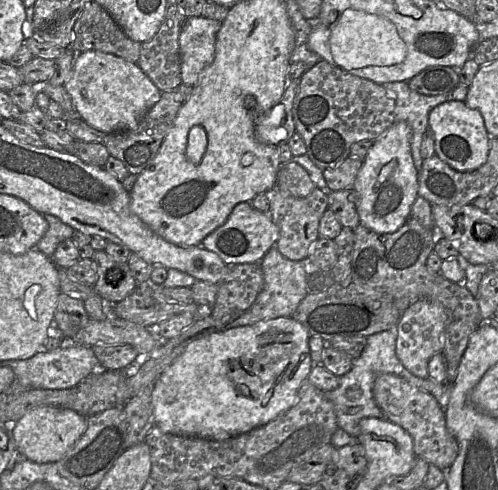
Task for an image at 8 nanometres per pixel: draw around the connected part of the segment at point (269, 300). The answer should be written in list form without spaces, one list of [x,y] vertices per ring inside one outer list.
[[[272,247],[259,262],[264,274],[264,287],[258,294],[252,306],[239,318],[227,324],[227,330],[253,325],[259,321],[278,317],[291,317],[299,303],[308,292],[308,279],[311,273],[311,263],[308,258],[293,261],[284,257],[276,247]]]

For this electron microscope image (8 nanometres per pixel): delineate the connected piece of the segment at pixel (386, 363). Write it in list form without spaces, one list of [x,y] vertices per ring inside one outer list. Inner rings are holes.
[[[395,330],[382,331],[368,336],[365,349],[358,358],[354,359],[351,370],[340,377],[339,386],[335,390],[325,392],[325,396],[334,406],[338,428],[351,436],[358,437],[360,435],[360,421],[363,418],[384,418],[383,412],[377,406],[373,396],[374,381],[380,374],[399,376],[434,396],[444,411],[447,407],[448,388],[444,383],[436,383],[430,378],[420,378],[409,372],[396,355],[396,339]]]

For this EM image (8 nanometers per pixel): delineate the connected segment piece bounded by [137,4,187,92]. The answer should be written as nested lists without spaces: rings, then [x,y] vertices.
[[[176,4],[168,5],[155,36],[141,43],[137,65],[161,92],[182,84],[179,35],[186,18]]]

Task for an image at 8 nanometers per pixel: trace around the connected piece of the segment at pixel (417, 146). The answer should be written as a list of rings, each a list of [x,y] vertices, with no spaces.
[[[388,82],[383,84],[396,101],[396,121],[407,122],[412,129],[411,151],[417,172],[423,165],[421,146],[429,130],[429,113],[437,105],[452,100],[451,93],[427,96],[413,91],[408,82]]]

